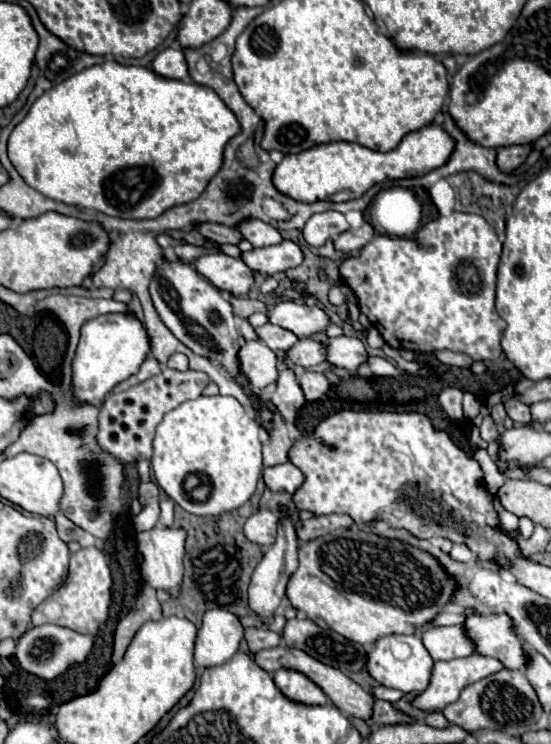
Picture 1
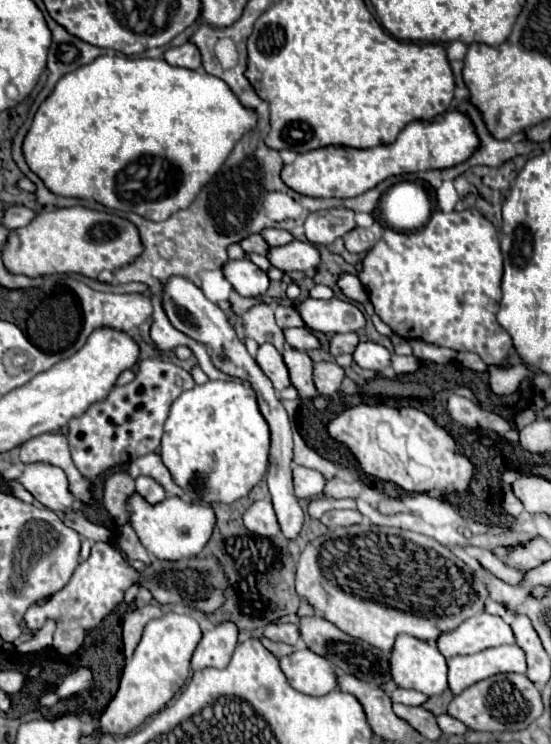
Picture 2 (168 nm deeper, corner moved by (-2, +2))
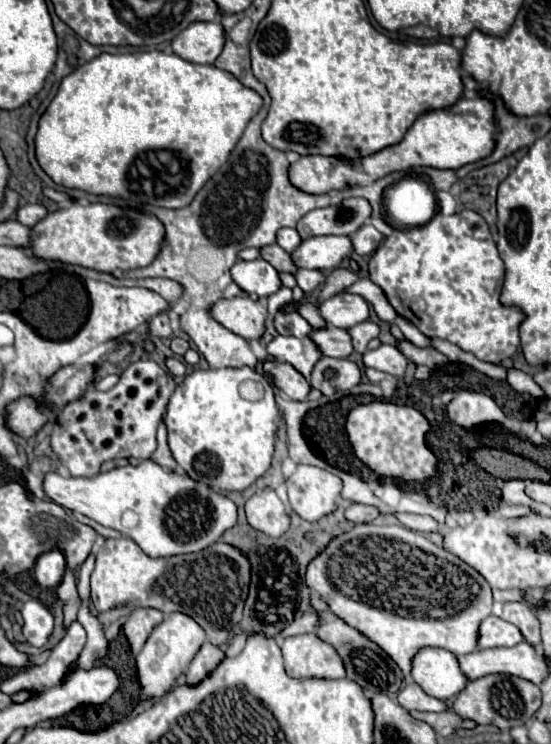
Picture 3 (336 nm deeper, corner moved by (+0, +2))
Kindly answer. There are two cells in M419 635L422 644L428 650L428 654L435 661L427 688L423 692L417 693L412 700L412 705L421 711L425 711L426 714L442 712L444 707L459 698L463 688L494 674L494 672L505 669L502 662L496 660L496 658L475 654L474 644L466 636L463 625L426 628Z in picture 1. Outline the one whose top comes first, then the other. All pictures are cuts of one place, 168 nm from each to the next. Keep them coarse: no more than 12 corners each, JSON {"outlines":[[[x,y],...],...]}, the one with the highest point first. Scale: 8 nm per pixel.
{"outlines":[[[463,625],[419,635],[434,661],[475,654]],[[479,654],[435,661],[412,705],[442,712],[463,688],[505,667]]]}

